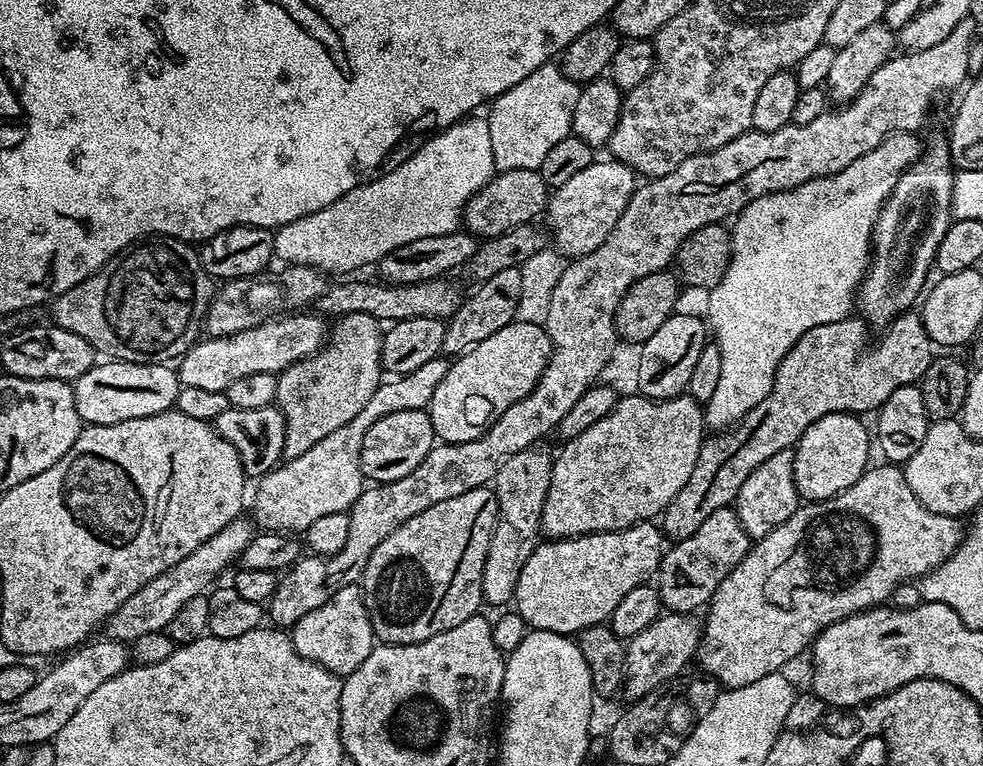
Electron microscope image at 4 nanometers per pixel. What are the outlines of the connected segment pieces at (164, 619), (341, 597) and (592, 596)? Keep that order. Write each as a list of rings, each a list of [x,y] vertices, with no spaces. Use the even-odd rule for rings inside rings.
[[[242,516],[236,517],[218,534],[198,546],[193,553],[182,558],[182,561],[175,563],[169,570],[163,571],[158,577],[148,580],[141,590],[132,594],[108,619],[104,626],[105,635],[111,640],[131,644],[145,634],[165,631],[178,614],[179,607],[190,599],[203,595],[215,583],[214,578],[240,556],[253,535],[251,521]]]
[[[359,583],[342,586],[318,610],[310,610],[290,629],[294,650],[302,658],[320,664],[343,678],[349,676],[371,654],[374,647],[372,623],[364,605],[364,594]]]
[[[645,522],[623,528],[617,532],[591,532],[585,536],[569,536],[567,540],[545,539],[526,558],[522,574],[518,574],[518,586],[514,605],[529,629],[538,632],[557,632],[572,636],[586,627],[604,624],[611,617],[614,606],[634,590],[634,586],[649,583],[655,577],[660,558],[666,551],[666,540],[655,523]]]

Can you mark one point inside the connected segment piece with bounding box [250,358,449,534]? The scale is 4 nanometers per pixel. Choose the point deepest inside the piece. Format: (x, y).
(327, 479)

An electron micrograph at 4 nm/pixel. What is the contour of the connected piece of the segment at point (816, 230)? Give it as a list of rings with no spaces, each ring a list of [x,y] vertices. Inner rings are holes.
[[[915,132],[890,134],[877,148],[870,150],[870,154],[862,154],[858,158],[854,158],[854,162],[850,162],[850,166],[846,166],[846,170],[838,170],[838,174],[830,174],[822,178],[814,178],[810,182],[802,182],[802,186],[794,186],[790,190],[766,194],[747,204],[735,217],[734,223],[736,225],[731,225],[730,228],[732,233],[730,266],[726,266],[726,274],[722,274],[722,282],[718,282],[718,286],[714,286],[707,293],[708,316],[706,315],[706,324],[714,337],[714,343],[718,346],[718,350],[722,350],[722,374],[717,388],[714,389],[714,398],[710,398],[707,404],[703,405],[704,423],[709,429],[727,430],[731,428],[750,410],[754,410],[754,406],[758,406],[758,402],[762,402],[762,398],[771,394],[776,371],[782,358],[786,358],[786,354],[796,345],[798,338],[802,338],[802,334],[806,334],[806,330],[814,330],[814,326],[822,326],[826,322],[843,320],[851,313],[848,311],[853,311],[856,294],[860,290],[860,284],[868,272],[872,258],[872,231],[878,222],[878,214],[890,198],[900,175],[920,156],[922,151],[920,138]]]

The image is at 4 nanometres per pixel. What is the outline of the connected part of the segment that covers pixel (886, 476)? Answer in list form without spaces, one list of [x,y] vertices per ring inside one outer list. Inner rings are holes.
[[[884,463],[888,464],[880,464],[877,468],[876,465],[869,467],[868,471],[862,474],[862,478],[858,478],[858,482],[854,486],[842,490],[828,500],[801,503],[796,512],[790,514],[790,518],[786,518],[786,522],[782,522],[782,526],[778,526],[778,530],[770,530],[770,534],[755,541],[749,547],[746,558],[742,558],[742,562],[738,562],[738,566],[734,566],[734,570],[730,570],[730,574],[726,574],[726,578],[722,578],[722,586],[718,586],[718,590],[714,590],[712,599],[706,605],[708,620],[706,616],[702,624],[702,639],[698,653],[698,664],[700,660],[701,666],[708,671],[705,673],[717,684],[725,689],[741,688],[750,686],[750,682],[758,682],[758,678],[766,678],[766,674],[787,669],[787,664],[803,648],[805,651],[816,639],[816,635],[822,630],[826,630],[826,626],[847,616],[853,616],[855,612],[862,612],[866,608],[880,606],[891,601],[894,590],[899,584],[919,581],[920,577],[925,576],[927,572],[933,572],[943,560],[950,558],[950,554],[954,554],[954,550],[964,539],[965,529],[962,527],[961,521],[955,516],[936,514],[928,510],[926,506],[922,506],[922,502],[918,502],[918,498],[914,498],[914,490],[910,490],[910,486],[906,482],[903,467],[896,465],[895,468],[892,465],[895,463]]]

